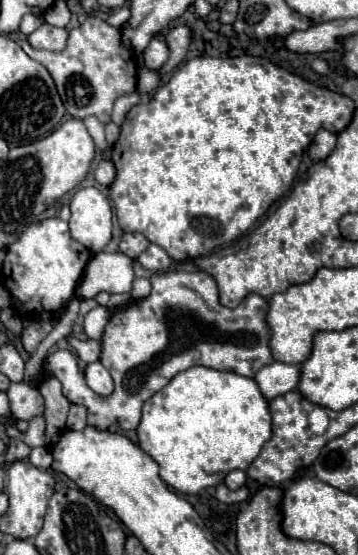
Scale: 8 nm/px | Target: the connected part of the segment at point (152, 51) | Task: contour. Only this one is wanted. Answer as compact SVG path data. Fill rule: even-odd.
M151 39L149 47L143 51L143 59L145 59L145 67L157 71L163 67L163 63L169 59L169 47L167 43L159 41L159 39Z

